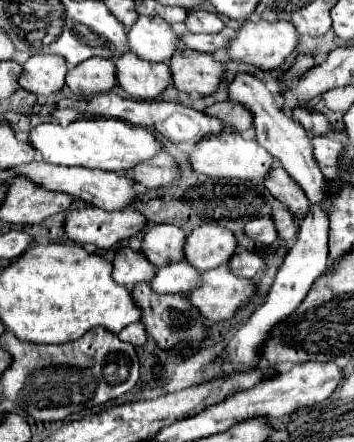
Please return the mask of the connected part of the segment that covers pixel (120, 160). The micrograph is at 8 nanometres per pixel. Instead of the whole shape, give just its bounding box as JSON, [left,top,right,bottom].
[28,117,162,173]

